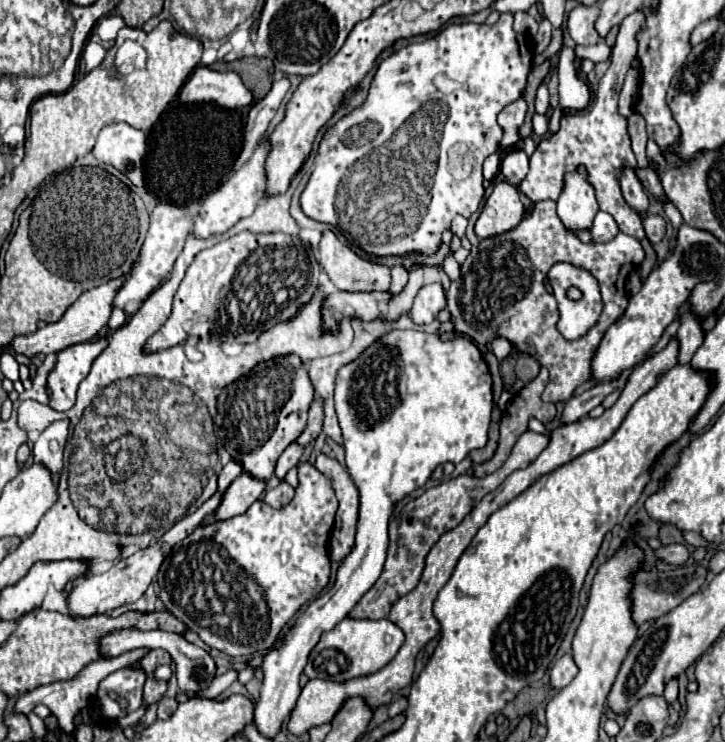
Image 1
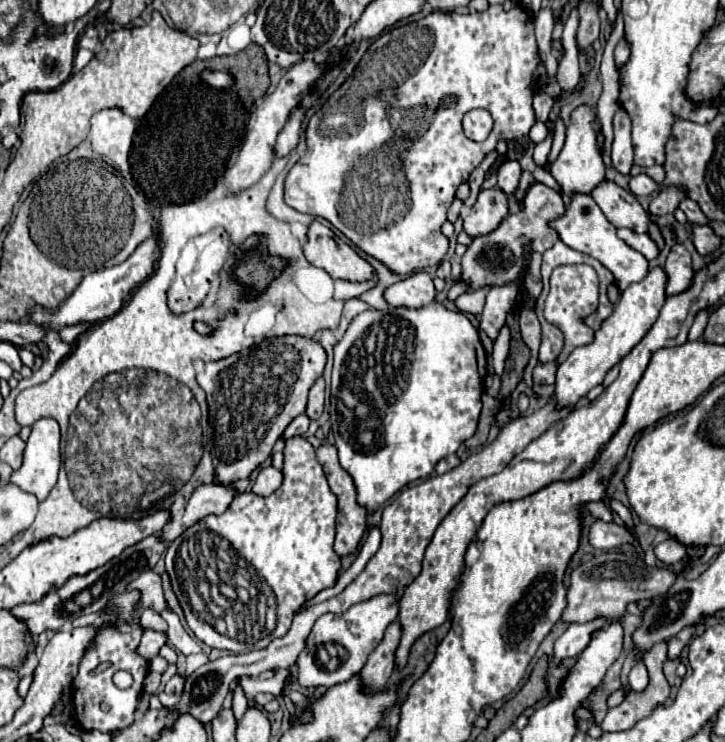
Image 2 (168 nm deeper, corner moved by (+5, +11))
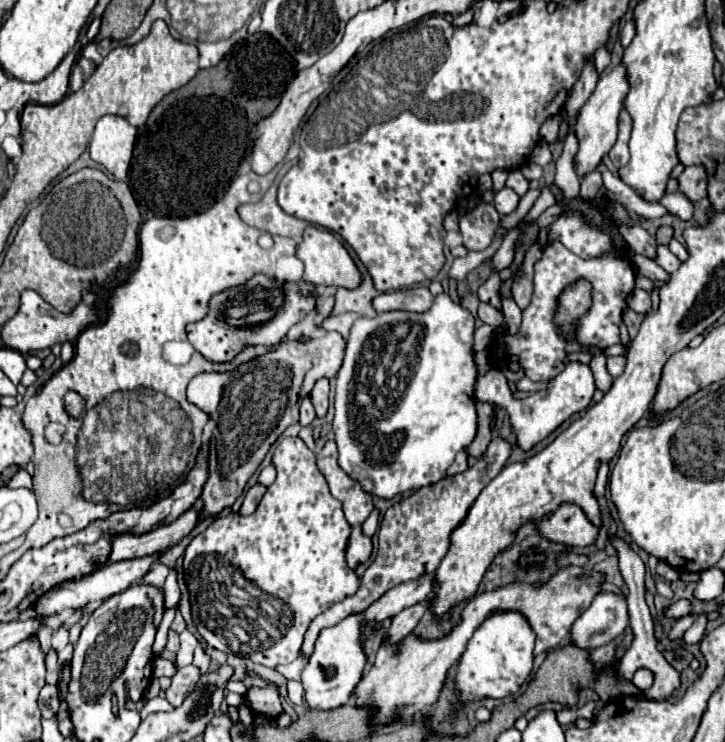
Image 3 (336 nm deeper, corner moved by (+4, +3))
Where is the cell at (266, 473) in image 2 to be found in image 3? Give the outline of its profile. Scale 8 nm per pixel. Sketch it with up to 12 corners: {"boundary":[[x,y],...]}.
{"boundary":[[254,484],[242,502],[240,514],[252,514],[266,494],[266,486]]}

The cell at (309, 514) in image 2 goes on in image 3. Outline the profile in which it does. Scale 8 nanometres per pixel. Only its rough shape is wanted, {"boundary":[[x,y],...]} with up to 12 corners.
{"boundary":[[284,438],[256,512],[186,546],[220,554],[294,620],[284,636],[202,636],[276,668],[360,584],[350,524],[314,452]]}

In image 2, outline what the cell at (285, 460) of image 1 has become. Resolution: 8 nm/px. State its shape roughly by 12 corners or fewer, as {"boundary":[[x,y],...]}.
{"boundary":[[299,414],[285,430],[283,438],[305,434],[309,416]]}

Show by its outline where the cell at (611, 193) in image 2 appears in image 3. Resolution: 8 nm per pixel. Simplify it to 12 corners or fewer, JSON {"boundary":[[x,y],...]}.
{"boundary":[[618,224],[632,252],[656,256],[656,240],[640,226]]}

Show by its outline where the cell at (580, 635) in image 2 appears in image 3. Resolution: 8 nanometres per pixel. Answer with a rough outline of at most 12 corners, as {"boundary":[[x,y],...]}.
{"boundary":[[600,592],[570,642],[594,650],[618,638],[626,598]]}

